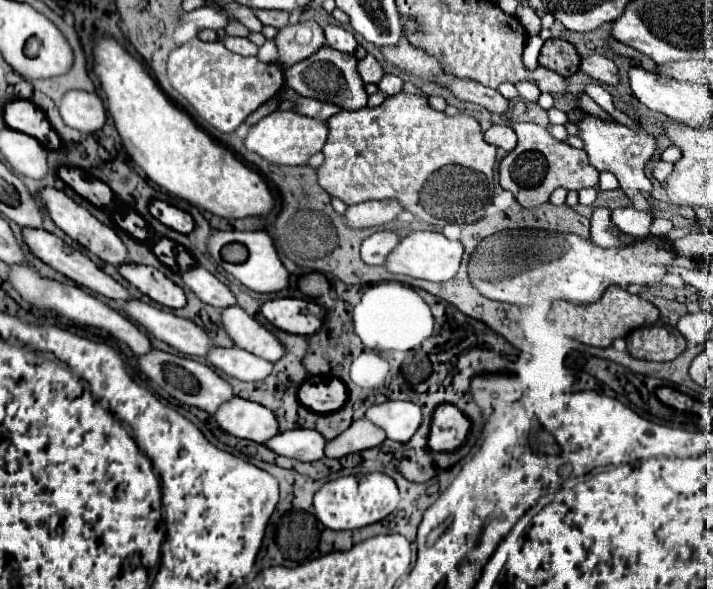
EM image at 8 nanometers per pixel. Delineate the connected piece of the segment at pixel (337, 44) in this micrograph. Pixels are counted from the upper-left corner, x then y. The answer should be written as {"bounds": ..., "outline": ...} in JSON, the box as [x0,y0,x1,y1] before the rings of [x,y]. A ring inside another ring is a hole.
{"bounds":[324,25,358,53],"outline":[[[328,25],[324,29],[324,35],[326,35],[326,43],[342,53],[354,53],[354,49],[358,47],[356,39],[354,39],[354,33],[340,27],[340,25]]]}

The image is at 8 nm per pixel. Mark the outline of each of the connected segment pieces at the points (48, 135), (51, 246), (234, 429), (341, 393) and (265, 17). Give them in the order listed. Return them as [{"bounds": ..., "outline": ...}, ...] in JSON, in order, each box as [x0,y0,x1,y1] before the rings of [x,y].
[{"bounds":[4,99,60,149],"outline":[[[14,99],[14,101],[6,103],[4,121],[10,129],[22,131],[22,133],[38,139],[42,143],[42,147],[50,147],[50,145],[52,145],[52,149],[60,147],[60,137],[50,127],[44,111],[40,111],[38,107],[34,107],[34,103],[30,103],[26,99]]]},{"bounds":[22,227,130,299],"outline":[[[22,227],[22,237],[24,237],[24,243],[30,247],[30,251],[42,259],[46,265],[50,265],[52,269],[60,271],[62,275],[66,275],[68,279],[72,279],[74,283],[94,291],[94,293],[100,293],[104,297],[110,297],[110,299],[130,299],[130,293],[118,283],[114,281],[110,275],[106,275],[102,269],[96,267],[94,261],[90,261],[86,255],[82,255],[78,249],[70,247],[68,243],[64,243],[60,237],[44,231],[44,229],[30,229],[30,227]]]},{"bounds":[214,397,278,443],"outline":[[[242,397],[230,399],[230,403],[222,403],[214,419],[226,433],[256,443],[264,443],[266,439],[278,433],[278,423],[274,413],[262,407],[260,403]]]},{"bounds":[298,375,346,413],"outline":[[[332,375],[308,377],[302,383],[302,389],[298,389],[300,403],[316,413],[330,413],[340,409],[346,397],[346,385]]]},{"bounds":[256,11,290,29],"outline":[[[256,11],[256,17],[264,25],[272,25],[274,29],[282,29],[282,27],[288,25],[290,13],[288,11]]]}]

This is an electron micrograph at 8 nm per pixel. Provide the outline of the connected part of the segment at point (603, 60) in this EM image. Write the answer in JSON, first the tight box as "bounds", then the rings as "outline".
{"bounds":[580,55,618,85],"outline":[[[602,55],[582,57],[580,59],[580,71],[584,71],[586,75],[590,75],[592,79],[596,79],[600,83],[610,83],[610,85],[618,83],[616,63],[610,61],[608,57],[602,57]]]}

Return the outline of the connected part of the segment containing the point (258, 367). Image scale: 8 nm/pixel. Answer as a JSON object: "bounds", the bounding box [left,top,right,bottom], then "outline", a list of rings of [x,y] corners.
{"bounds":[204,347,272,381],"outline":[[[212,347],[204,357],[212,367],[240,381],[260,381],[272,371],[272,363],[240,347]]]}

